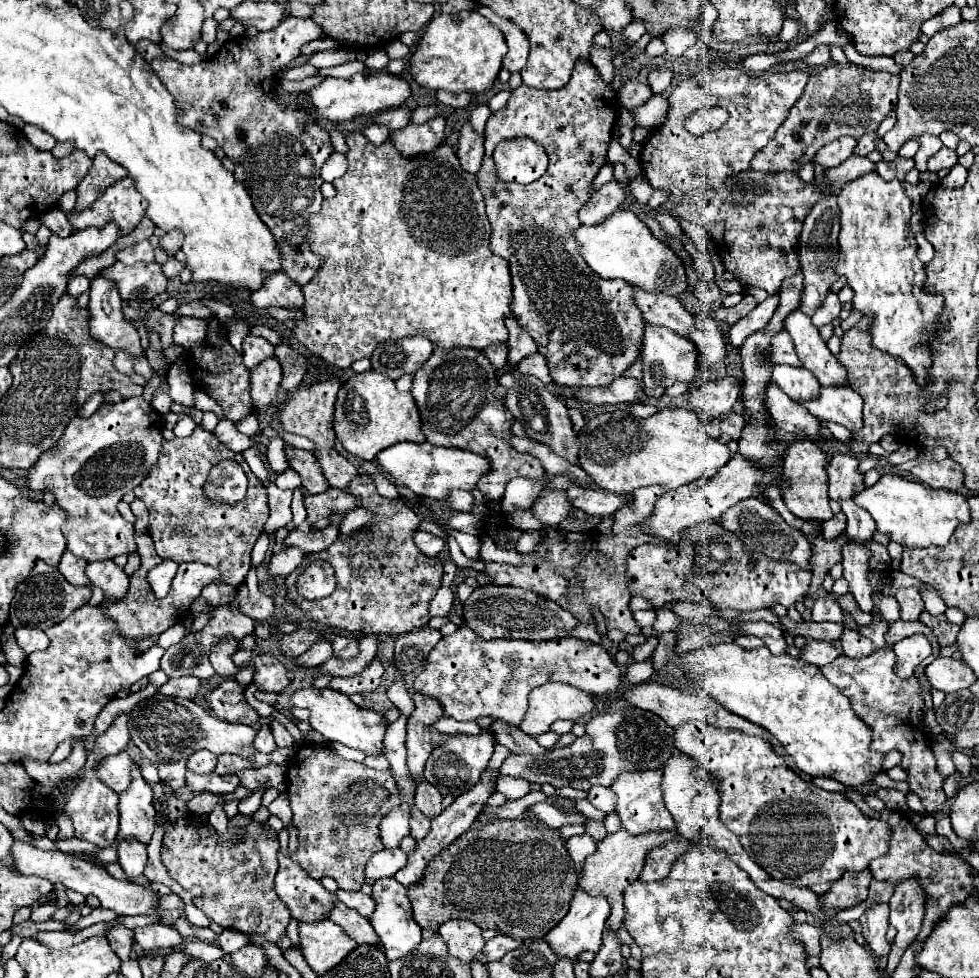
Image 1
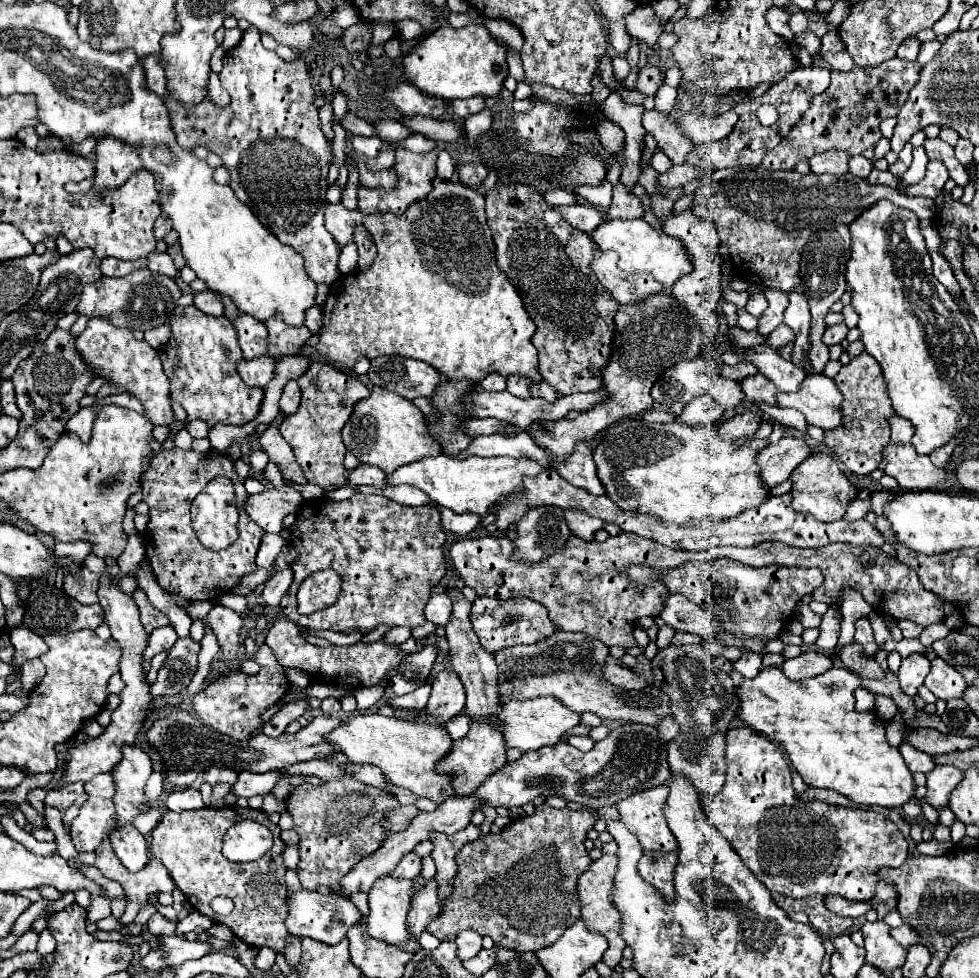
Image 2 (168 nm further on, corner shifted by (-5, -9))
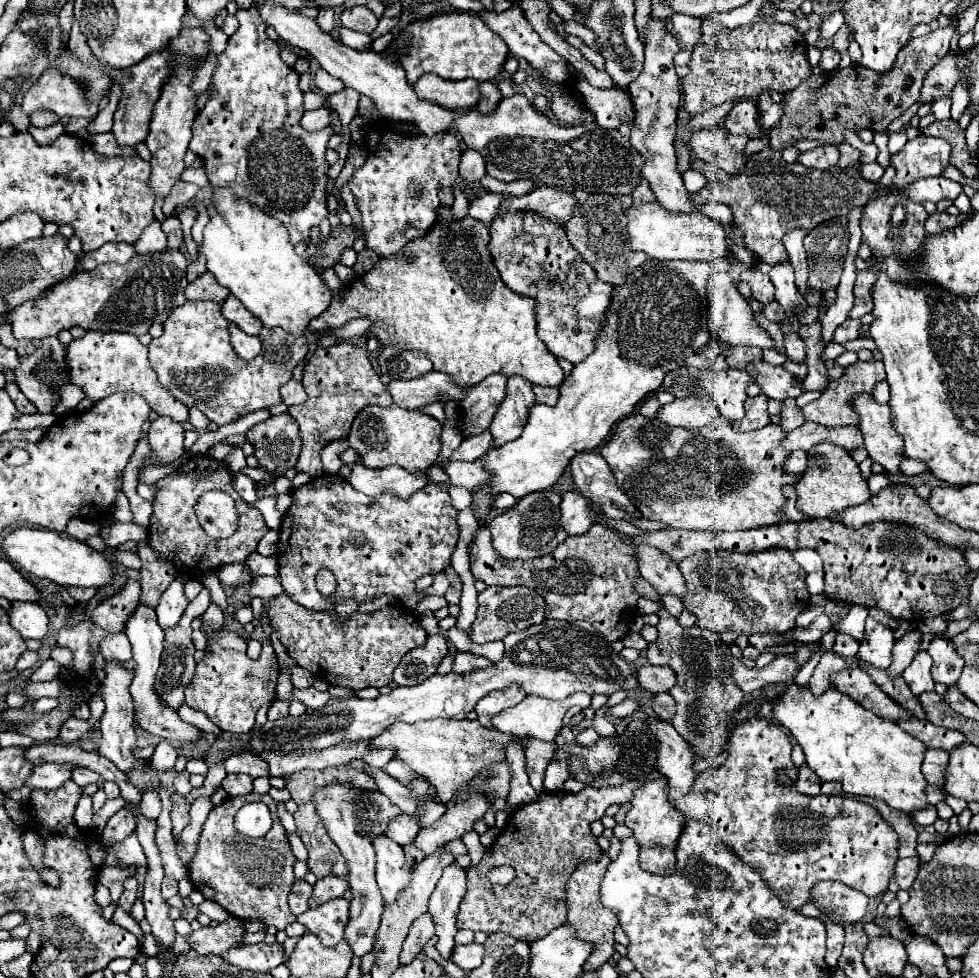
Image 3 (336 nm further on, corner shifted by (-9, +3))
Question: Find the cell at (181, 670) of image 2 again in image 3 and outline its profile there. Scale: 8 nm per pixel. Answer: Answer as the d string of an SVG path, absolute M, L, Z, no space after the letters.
M203 587L201 592L189 603L183 619L165 631L165 649L163 649L163 659L161 659L161 667L157 671L157 677L155 677L155 691L159 691L159 697L163 699L163 703L169 703L171 709L179 709L181 703L183 703L183 689L191 683L191 677L195 673L195 659L193 659L193 653L195 653L195 647L193 647L193 641L191 641L191 623L196 617L200 617L209 607L210 593Z

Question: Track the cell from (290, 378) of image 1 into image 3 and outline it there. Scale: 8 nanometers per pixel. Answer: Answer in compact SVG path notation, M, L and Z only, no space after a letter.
M295 379L287 381L287 383L281 387L281 395L283 395L283 403L289 405L289 407L291 407L291 405L301 405L301 403L307 401L307 393L305 393L303 385L301 385L299 381L295 381Z

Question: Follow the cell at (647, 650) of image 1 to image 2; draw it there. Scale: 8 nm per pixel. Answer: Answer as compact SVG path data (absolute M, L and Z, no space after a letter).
M663 625L661 629L659 629L659 635L657 635L657 647L659 649L663 649L663 647L667 647L669 643L671 643L671 639L673 639L673 635L675 635L675 631L669 627L669 625Z

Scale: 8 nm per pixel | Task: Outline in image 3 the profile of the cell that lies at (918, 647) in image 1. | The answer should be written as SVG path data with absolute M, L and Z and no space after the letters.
M923 651L917 653L915 659L911 661L911 665L905 669L903 679L909 685L909 689L913 691L913 695L921 695L927 691L933 691L935 681L931 679L931 657Z

